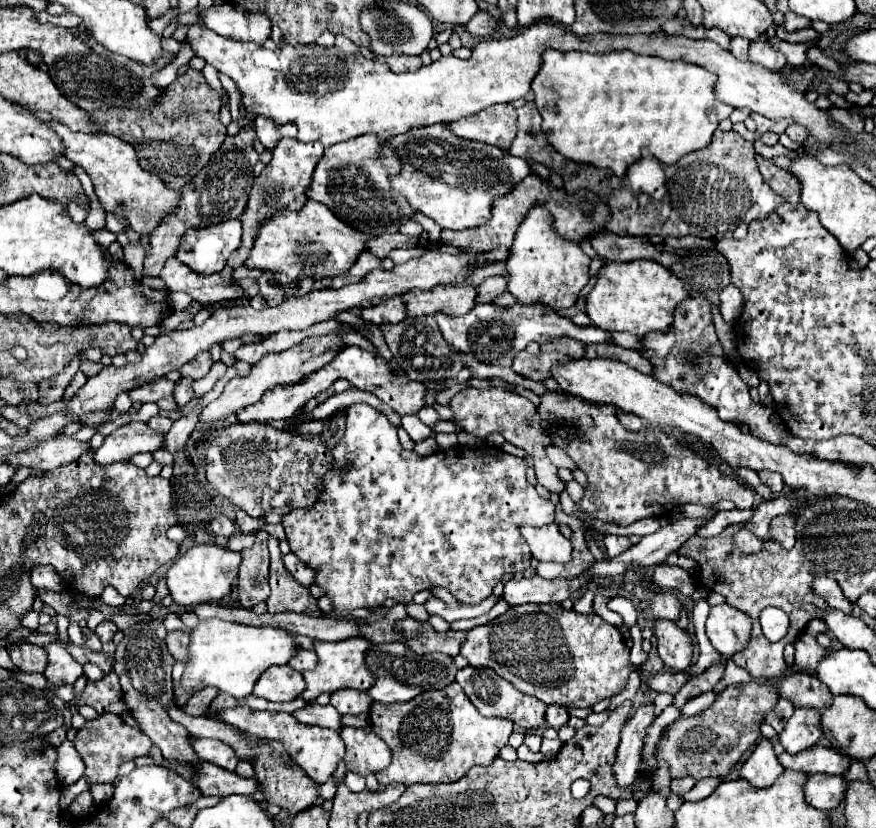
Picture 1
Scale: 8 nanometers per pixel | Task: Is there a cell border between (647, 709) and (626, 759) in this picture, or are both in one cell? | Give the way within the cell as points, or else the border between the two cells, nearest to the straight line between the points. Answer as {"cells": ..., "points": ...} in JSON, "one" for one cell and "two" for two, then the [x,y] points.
{"cells":"one","points":[[628,735]]}

